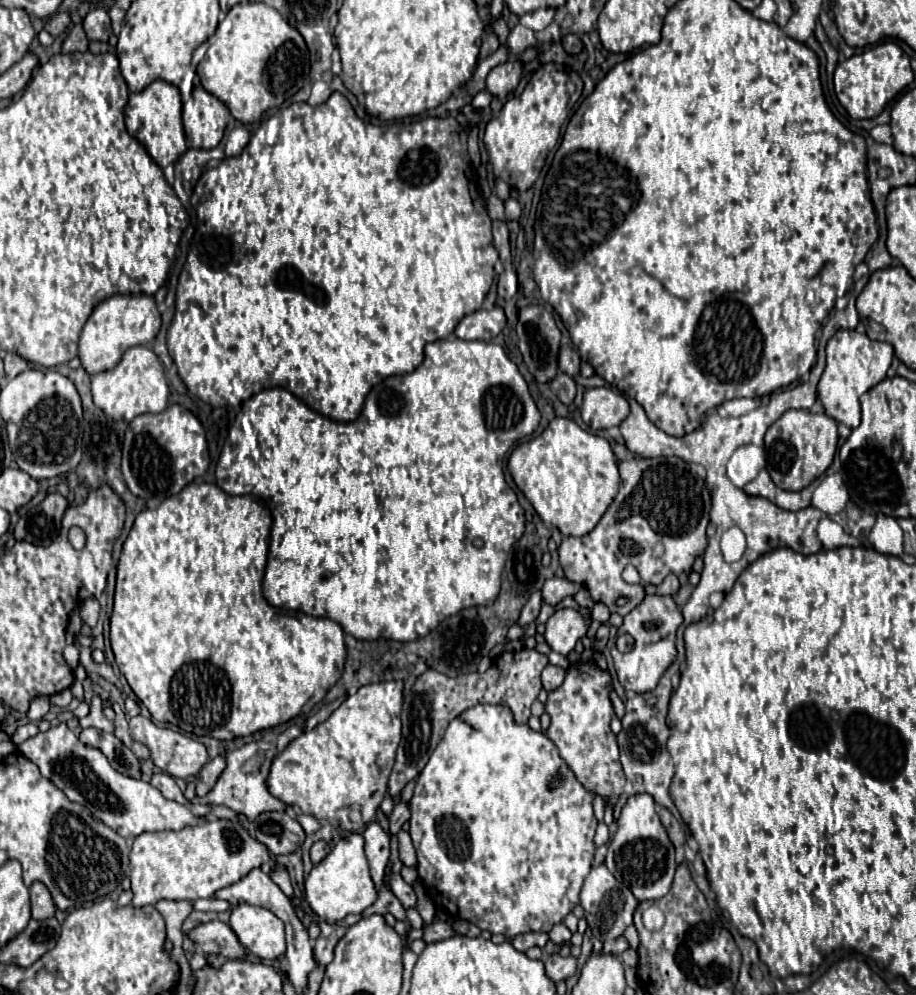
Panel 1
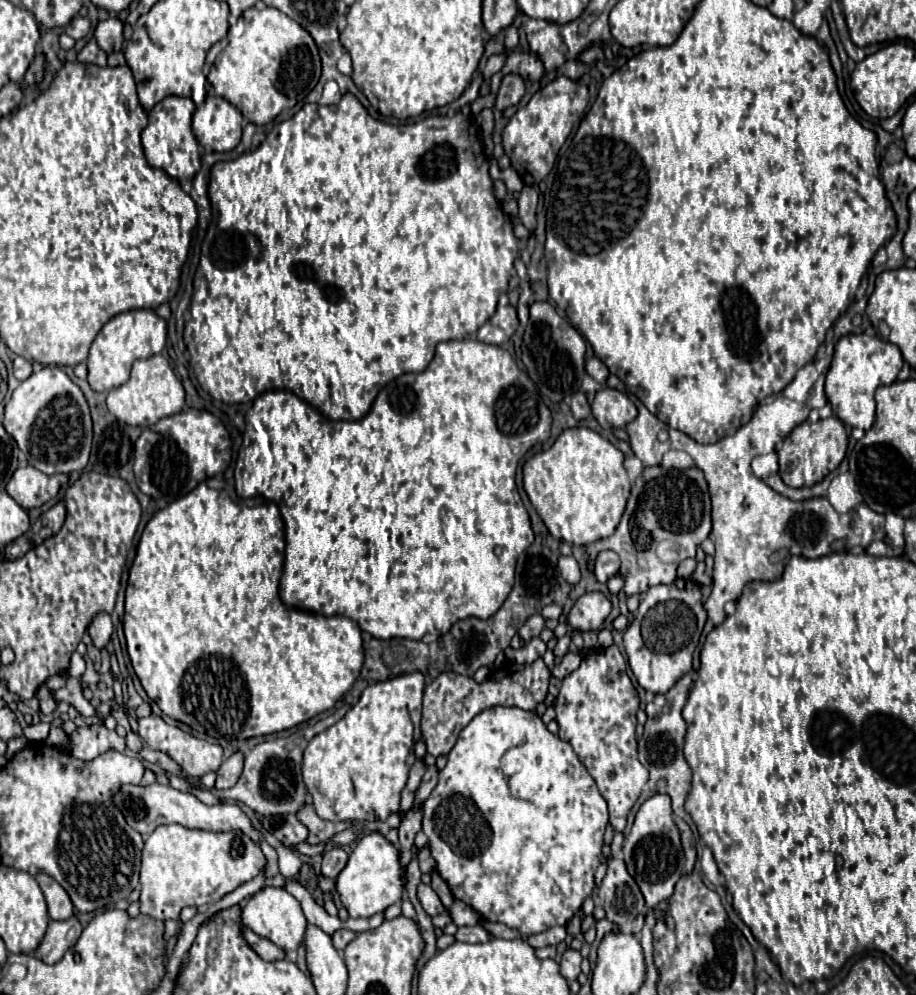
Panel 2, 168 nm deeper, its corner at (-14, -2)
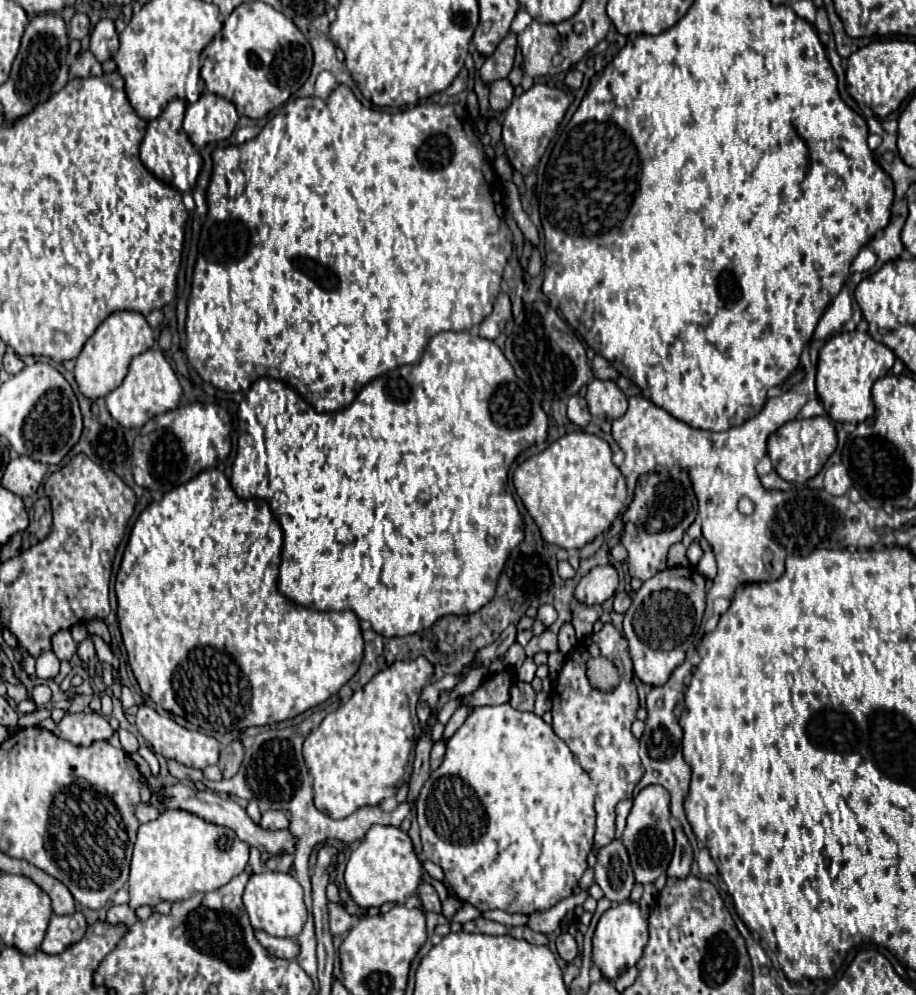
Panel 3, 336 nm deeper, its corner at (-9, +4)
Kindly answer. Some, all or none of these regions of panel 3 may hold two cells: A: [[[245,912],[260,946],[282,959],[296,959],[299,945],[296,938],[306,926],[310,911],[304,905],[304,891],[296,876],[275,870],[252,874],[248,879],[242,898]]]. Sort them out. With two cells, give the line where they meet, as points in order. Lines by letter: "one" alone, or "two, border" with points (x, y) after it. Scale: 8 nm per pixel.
A: two, border (254, 930), (263, 930), (274, 936), (295, 940)

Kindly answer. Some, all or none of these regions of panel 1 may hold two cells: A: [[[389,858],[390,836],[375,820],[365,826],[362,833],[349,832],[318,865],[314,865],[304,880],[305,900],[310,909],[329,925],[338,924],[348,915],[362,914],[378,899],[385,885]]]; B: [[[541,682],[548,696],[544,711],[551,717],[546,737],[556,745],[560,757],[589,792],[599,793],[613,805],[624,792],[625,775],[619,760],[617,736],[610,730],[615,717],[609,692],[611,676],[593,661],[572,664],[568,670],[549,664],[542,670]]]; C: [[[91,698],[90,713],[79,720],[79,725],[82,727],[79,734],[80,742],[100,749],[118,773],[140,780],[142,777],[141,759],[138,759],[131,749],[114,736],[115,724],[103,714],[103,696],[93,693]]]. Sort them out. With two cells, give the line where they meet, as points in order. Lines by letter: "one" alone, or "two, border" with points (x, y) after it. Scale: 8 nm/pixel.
A: two, border (362, 833), (369, 875), (374, 888), (378, 892)
B: two, border (566, 670), (563, 681), (548, 693)
C: two, border (82, 728), (91, 726), (112, 733)

